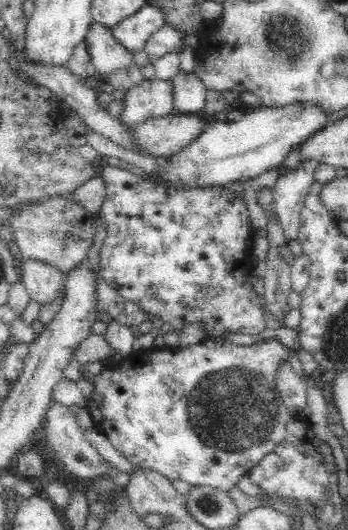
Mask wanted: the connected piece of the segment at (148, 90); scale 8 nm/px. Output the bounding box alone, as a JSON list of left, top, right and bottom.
[119,78,174,129]

